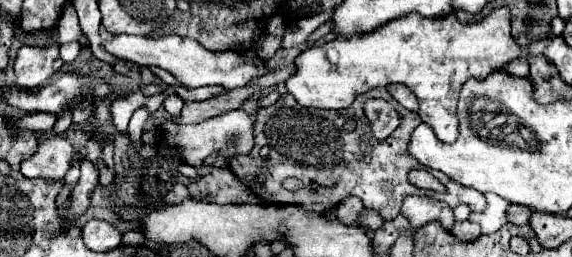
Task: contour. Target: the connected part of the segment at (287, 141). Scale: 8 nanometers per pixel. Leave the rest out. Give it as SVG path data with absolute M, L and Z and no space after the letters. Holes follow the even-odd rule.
M384 88L382 90L370 90L368 94L358 96L354 102L356 104L346 108L346 110L316 110L316 108L302 108L290 94L280 96L280 100L276 104L258 110L256 124L254 124L256 146L248 156L232 158L230 160L230 170L246 186L250 186L252 178L256 178L258 184L262 186L260 188L262 192L258 192L262 202L272 200L274 204L276 202L280 202L280 204L300 204L300 206L304 206L306 210L312 210L312 212L334 210L344 198L358 196L362 200L364 208L376 210L382 216L382 220L390 222L400 214L402 200L406 196L412 196L412 194L442 200L450 208L456 208L458 204L466 204L474 212L482 212L486 208L486 200L478 190L456 184L454 180L450 180L446 174L440 171L426 168L448 188L446 194L432 192L432 190L422 190L422 188L416 188L408 182L406 174L410 170L424 168L408 152L410 134L420 124L420 116L416 112L410 112L404 106L400 106ZM378 96L388 100L390 104L394 104L398 114L402 116L402 120L400 120L400 126L396 128L396 132L388 136L386 144L378 142L370 136L370 146L368 146L368 142L366 144L362 142L362 138L368 138L366 134L370 134L370 126L368 126L364 114L362 114L362 102L366 102L368 98L378 98ZM346 118L356 120L356 130L354 132L344 130ZM338 134L354 134L352 136L354 144L350 144L350 146L336 144L336 148L330 148L330 146L334 146L334 142L338 142ZM262 146L270 146L270 160L268 162L264 162L258 154L258 150ZM290 176L298 178L304 184L302 190L288 192L288 190L280 188L282 180L290 178Z

